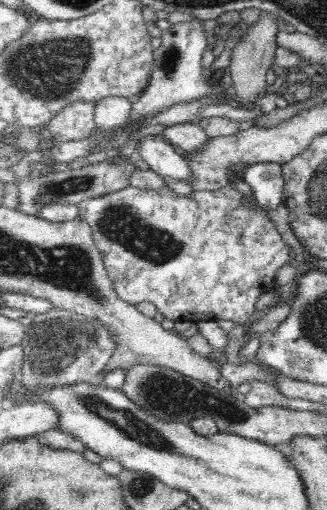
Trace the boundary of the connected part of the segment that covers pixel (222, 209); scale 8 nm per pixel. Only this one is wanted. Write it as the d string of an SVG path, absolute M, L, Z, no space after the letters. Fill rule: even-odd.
M234 179L231 183L216 192L195 191L189 196L176 194L170 188L163 191L153 191L129 186L115 193L81 201L77 206L79 207L79 216L77 217L85 219L91 225L91 229L93 229L93 240L102 254L104 265L109 273L109 277L113 281L113 286L119 298L132 305L143 301L152 302L158 308L158 312L169 320L190 320L194 323L199 321L217 322L218 320L232 320L235 324L246 326L257 317L255 302L261 294L269 291L272 292L275 289L274 284L277 270L289 262L292 254L292 250L283 242L275 225L269 221L263 209L261 207L253 208L251 205L245 203L243 194L236 190Z

